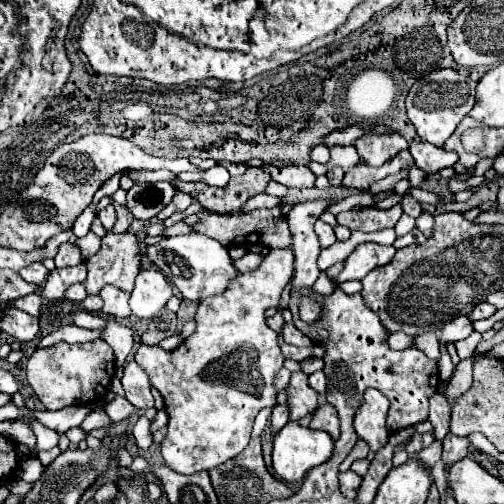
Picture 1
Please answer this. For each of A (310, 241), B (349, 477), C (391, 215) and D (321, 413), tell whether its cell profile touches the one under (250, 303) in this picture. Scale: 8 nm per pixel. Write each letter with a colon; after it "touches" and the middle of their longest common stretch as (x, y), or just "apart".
A: touches (293, 262)
B: apart
C: apart
D: apart

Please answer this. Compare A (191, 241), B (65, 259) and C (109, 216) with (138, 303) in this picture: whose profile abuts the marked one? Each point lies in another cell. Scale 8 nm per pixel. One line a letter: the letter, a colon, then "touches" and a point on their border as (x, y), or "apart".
A: touches (164, 275)
B: apart
C: apart

